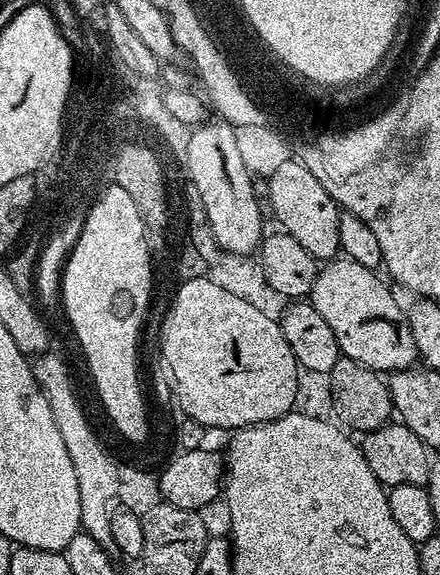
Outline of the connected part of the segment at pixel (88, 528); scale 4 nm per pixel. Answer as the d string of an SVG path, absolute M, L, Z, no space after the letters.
M55 352L41 353L32 361L31 370L36 384L43 390L48 400L55 426L62 435L63 446L66 447L75 469L79 489L81 529L101 545L108 554L116 555L118 551L111 535L110 514L112 504L117 497L120 465L107 452L93 430L73 388L71 374L62 358L55 355Z

